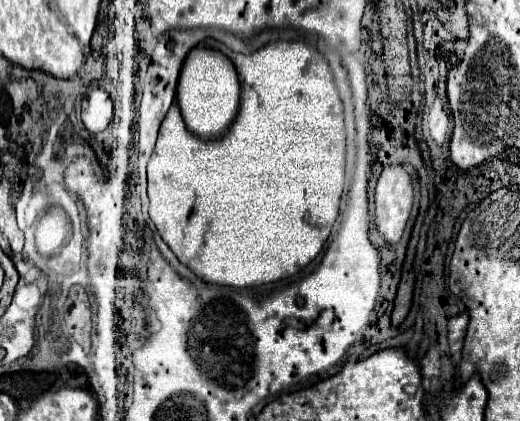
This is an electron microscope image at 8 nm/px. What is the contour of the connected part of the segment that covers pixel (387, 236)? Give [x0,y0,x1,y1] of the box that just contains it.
[375,165,413,245]

